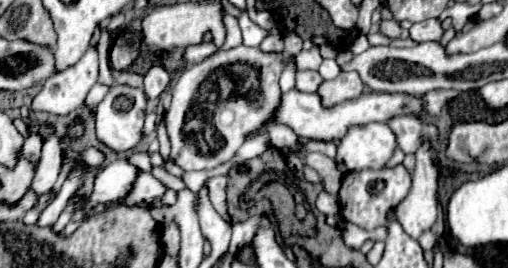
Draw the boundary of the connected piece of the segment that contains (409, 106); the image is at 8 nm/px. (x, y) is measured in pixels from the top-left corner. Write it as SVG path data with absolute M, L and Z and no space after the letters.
M292 89L288 93L282 93L280 97L280 105L274 109L272 113L272 121L276 125L286 125L290 127L300 139L320 139L320 141L338 141L348 125L366 125L372 121L388 121L394 115L418 115L424 113L428 115L438 115L442 111L442 107L456 97L456 91L430 91L424 97L412 97L412 95L404 95L404 93L364 93L360 99L356 101L346 101L342 105L336 105L332 109L322 109L320 105L320 97L316 93L302 93L298 89Z

